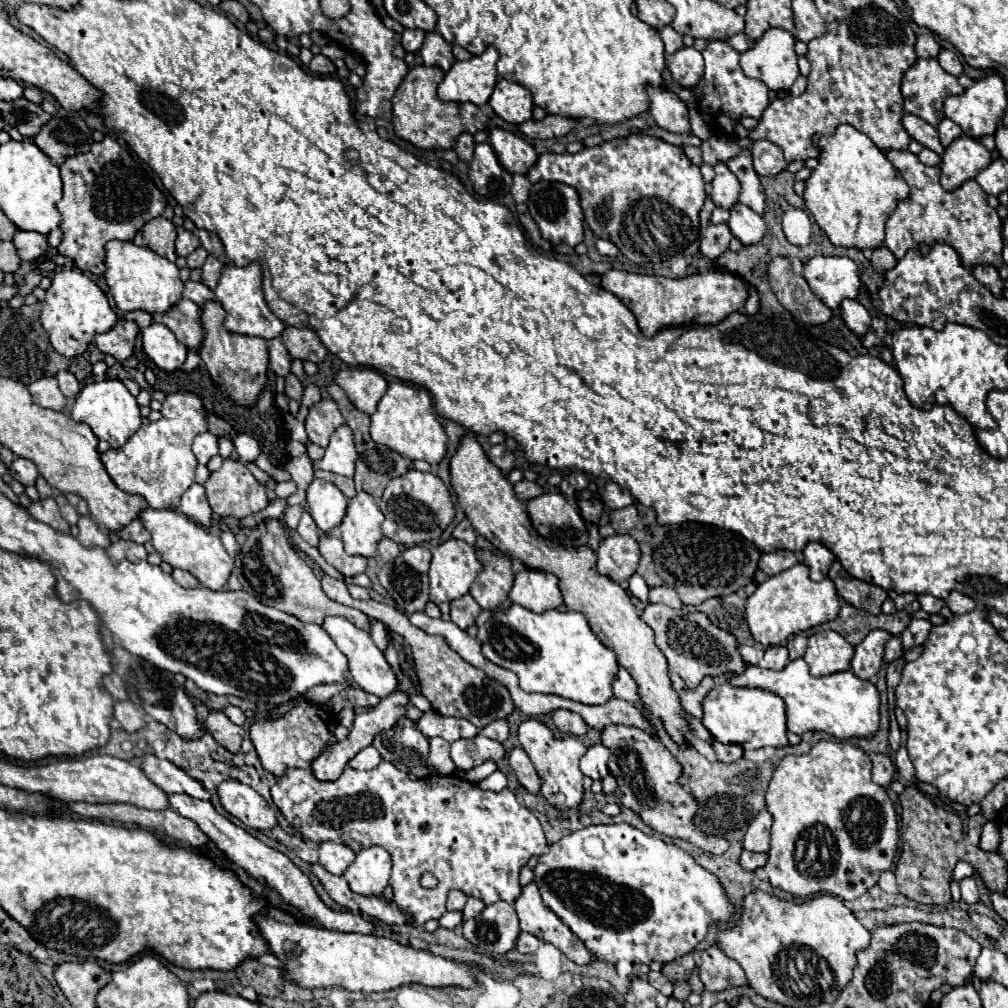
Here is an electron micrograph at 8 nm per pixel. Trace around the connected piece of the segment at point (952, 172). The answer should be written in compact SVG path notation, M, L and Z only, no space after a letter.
M966 134L952 140L942 156L942 176L940 184L946 190L954 190L966 180L972 180L990 162L990 152L980 144L980 140Z

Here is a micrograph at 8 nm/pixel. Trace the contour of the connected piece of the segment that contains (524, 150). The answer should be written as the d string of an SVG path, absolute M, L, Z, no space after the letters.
M492 128L490 130L490 144L496 150L500 164L512 174L516 174L516 172L526 174L538 158L536 150L522 136L514 134L510 130Z

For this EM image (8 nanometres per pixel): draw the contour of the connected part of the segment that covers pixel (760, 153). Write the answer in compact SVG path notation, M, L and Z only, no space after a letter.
M756 140L750 148L754 158L754 170L762 176L774 176L786 168L788 162L784 162L782 150L768 142L768 140Z

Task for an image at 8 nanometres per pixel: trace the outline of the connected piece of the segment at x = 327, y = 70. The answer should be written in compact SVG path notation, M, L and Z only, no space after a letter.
M322 54L314 56L308 68L310 68L314 74L334 74L334 72L336 72L336 66L332 64L332 60L326 58L326 56L322 56Z

